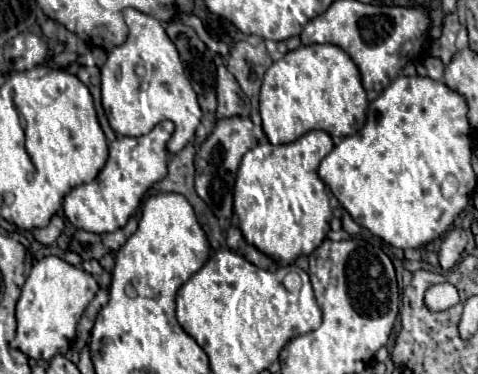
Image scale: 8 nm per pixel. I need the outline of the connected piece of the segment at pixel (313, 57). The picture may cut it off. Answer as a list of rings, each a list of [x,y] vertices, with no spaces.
[[[303,45],[295,51],[287,51],[281,61],[275,61],[261,85],[259,113],[263,119],[263,131],[273,145],[291,143],[307,131],[321,129],[331,137],[341,139],[355,135],[367,113],[367,95],[361,85],[357,65],[337,45]]]

